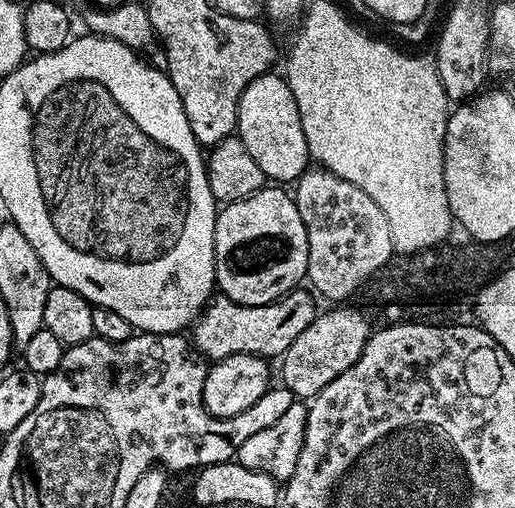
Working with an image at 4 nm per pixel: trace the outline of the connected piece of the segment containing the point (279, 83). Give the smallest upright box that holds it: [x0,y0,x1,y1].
[236,71,312,182]

